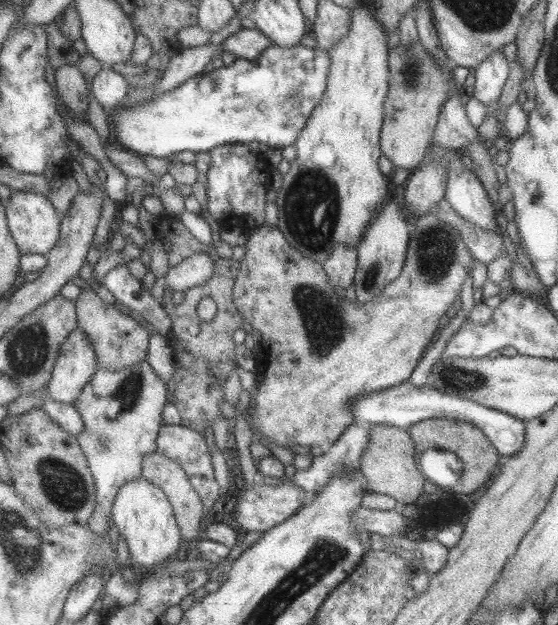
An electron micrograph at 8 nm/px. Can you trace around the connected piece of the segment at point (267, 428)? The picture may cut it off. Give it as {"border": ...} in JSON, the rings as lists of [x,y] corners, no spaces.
{"border":[[[422,214],[418,217],[417,223],[414,224],[414,232],[409,234],[405,261],[400,274],[393,282],[386,285],[374,299],[360,305],[356,300],[347,302],[343,294],[334,292],[334,289],[328,285],[327,278],[323,273],[323,266],[319,262],[314,262],[311,258],[302,256],[295,248],[292,248],[275,227],[263,225],[256,229],[252,229],[244,246],[245,253],[242,260],[239,262],[239,271],[235,277],[234,286],[232,288],[232,303],[234,303],[235,309],[240,313],[243,320],[248,322],[252,329],[258,330],[261,336],[260,340],[257,342],[256,356],[254,357],[254,373],[256,375],[257,384],[250,402],[252,420],[256,426],[255,428],[263,438],[284,448],[289,448],[286,444],[299,444],[300,446],[307,446],[308,448],[312,446],[319,446],[324,449],[327,448],[329,445],[336,442],[340,434],[348,428],[347,423],[354,422],[351,412],[347,410],[347,404],[352,399],[364,393],[371,393],[376,389],[387,389],[406,382],[409,375],[414,370],[418,359],[430,345],[432,336],[436,334],[440,316],[444,313],[451,313],[452,303],[456,296],[459,296],[460,287],[464,282],[464,278],[469,275],[470,270],[472,270],[472,264],[474,264],[474,258],[471,252],[450,224],[446,224],[446,222],[438,220],[438,218],[434,218],[434,214]]]}

